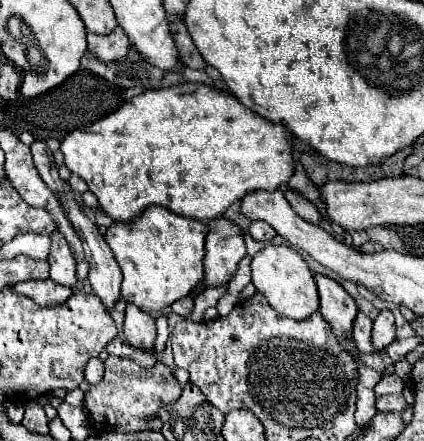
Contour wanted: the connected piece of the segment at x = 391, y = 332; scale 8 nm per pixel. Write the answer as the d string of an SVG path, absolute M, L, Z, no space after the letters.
M381 311L373 321L373 345L377 351L383 351L395 341L395 317L391 311Z

